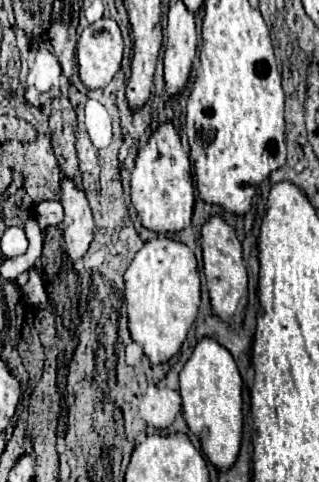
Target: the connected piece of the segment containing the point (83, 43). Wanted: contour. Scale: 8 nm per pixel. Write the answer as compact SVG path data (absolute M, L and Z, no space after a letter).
M100 18L84 28L78 38L76 58L80 80L88 90L104 88L120 70L124 52L122 32L112 18Z

